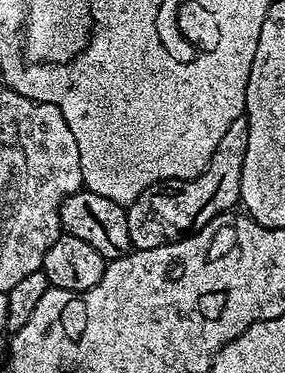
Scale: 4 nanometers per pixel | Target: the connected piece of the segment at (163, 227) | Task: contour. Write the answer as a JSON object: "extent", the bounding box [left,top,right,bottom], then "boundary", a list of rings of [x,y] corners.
{"extent":[126,118,248,251],"boundary":[[[245,118],[237,119],[228,125],[224,137],[220,137],[220,145],[214,147],[208,165],[196,178],[165,179],[144,189],[144,193],[126,207],[131,248],[135,251],[156,249],[165,243],[185,239],[190,232],[212,221],[212,217],[235,210],[242,198],[240,177],[244,173],[244,153],[247,150],[248,125]]]}

